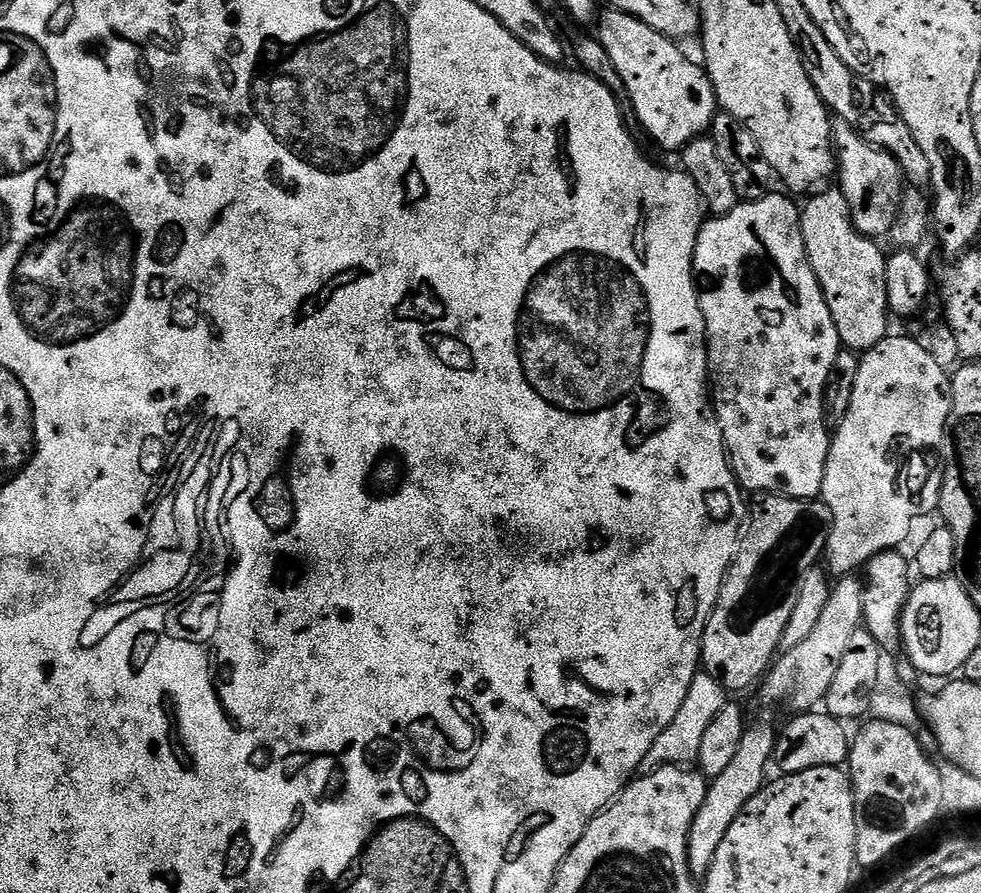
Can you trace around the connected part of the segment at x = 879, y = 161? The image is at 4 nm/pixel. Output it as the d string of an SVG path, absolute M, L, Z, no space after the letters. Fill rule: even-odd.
M843 122L832 130L832 142L838 153L838 187L850 206L852 221L863 236L887 237L900 213L906 181L893 156L868 143L857 129Z

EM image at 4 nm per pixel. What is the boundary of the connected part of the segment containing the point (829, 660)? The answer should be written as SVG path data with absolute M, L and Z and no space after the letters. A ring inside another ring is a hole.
M849 574L835 581L829 594L829 602L806 642L801 642L794 650L783 653L769 667L763 677L764 700L768 704L785 704L799 714L815 709L828 692L830 682L834 682L834 674L838 674L838 666L850 646L850 638L864 624L863 594L865 581L855 580Z

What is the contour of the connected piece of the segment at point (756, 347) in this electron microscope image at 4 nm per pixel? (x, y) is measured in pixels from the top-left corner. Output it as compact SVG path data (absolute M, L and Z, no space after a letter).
M765 194L760 200L750 200L736 205L736 209L725 216L709 219L701 228L696 239L696 253L692 259L692 271L700 293L700 309L704 319L704 335L708 338L708 374L710 377L710 399L720 419L724 431L724 447L732 462L732 473L745 493L775 494L789 496L795 500L814 500L820 496L824 481L824 471L828 461L830 428L824 421L826 417L826 393L828 379L836 366L836 359L842 350L834 318L830 318L830 306L826 306L824 292L820 289L814 270L808 265L808 251L804 249L804 239L800 229L801 209L791 195L772 196Z

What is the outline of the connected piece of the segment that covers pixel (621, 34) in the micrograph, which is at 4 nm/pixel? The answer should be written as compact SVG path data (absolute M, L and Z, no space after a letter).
M609 7L607 11L599 13L600 25L594 32L602 46L606 46L606 54L610 54L610 62L614 62L614 70L618 70L618 78L622 78L626 86L632 103L631 111L636 116L636 124L648 131L648 136L654 143L669 148L673 154L679 153L690 141L705 135L712 127L712 119L718 115L716 91L707 71L697 61L696 65L680 49L683 47L677 41L658 34L658 30L650 30L646 22L638 22L638 18L622 14L617 8Z

